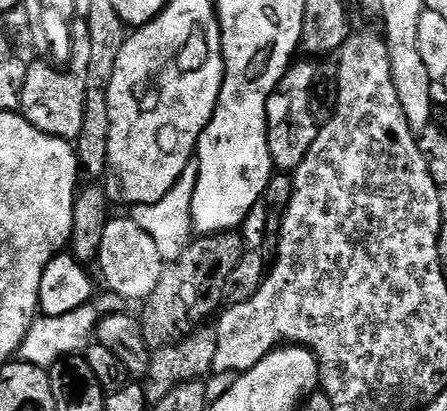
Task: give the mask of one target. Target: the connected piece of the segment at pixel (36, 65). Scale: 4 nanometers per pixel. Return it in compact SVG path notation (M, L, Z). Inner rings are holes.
M84 19L71 22L71 29L68 69L55 69L54 66L47 65L52 63L44 59L36 59L40 60L36 62L33 60L26 71L26 84L22 87L22 103L18 112L31 125L38 127L38 131L46 131L46 135L75 142L76 137L82 135L82 115L86 115L90 35L87 20Z

